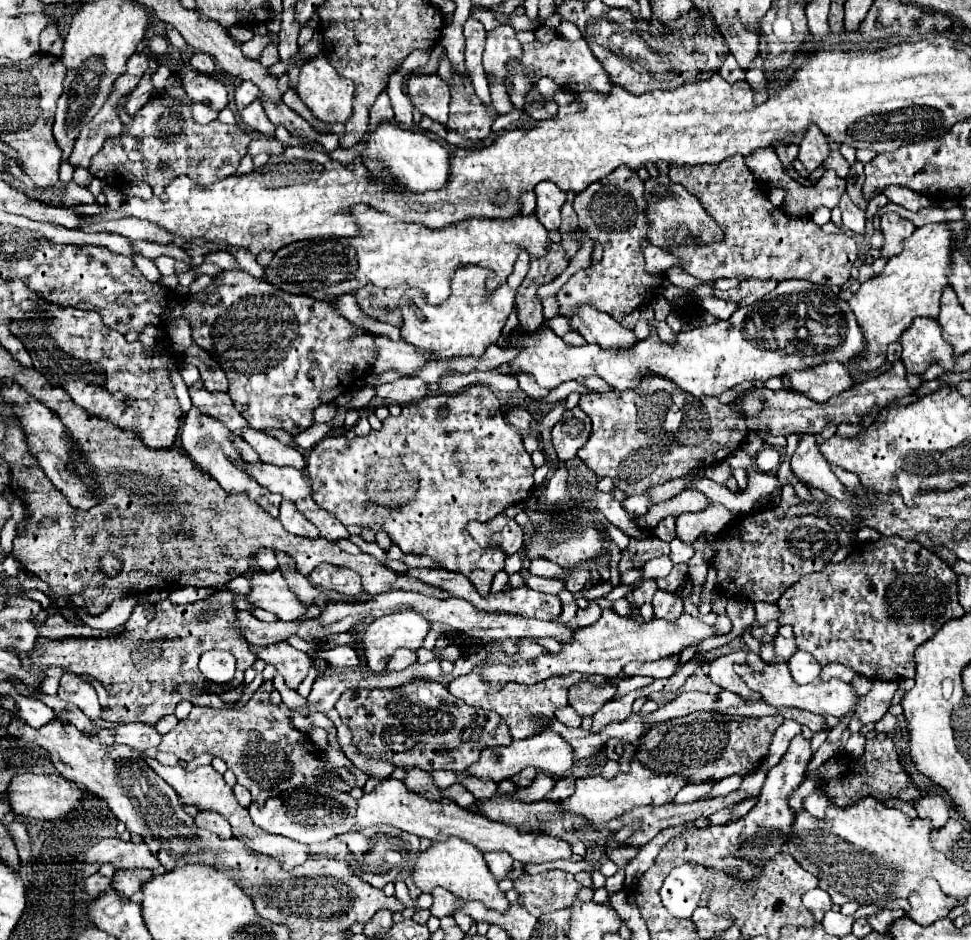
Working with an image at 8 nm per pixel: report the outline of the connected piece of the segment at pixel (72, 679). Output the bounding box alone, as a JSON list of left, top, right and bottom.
[58,672,102,720]

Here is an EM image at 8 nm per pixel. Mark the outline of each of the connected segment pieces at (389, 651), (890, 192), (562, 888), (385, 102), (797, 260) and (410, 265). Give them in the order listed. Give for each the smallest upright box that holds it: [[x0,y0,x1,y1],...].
[[362,610,430,672],[884,186,932,212],[514,869,582,918],[370,90,394,130],[670,156,858,286],[264,204,550,304]]

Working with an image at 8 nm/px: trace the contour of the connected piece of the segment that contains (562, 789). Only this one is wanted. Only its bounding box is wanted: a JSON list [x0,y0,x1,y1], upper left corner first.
[546,778,576,802]

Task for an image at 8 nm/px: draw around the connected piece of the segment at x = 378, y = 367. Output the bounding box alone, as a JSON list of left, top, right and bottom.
[372,336,440,376]

